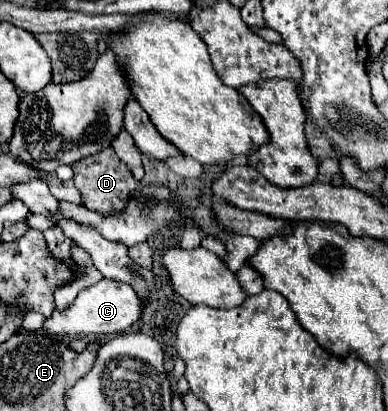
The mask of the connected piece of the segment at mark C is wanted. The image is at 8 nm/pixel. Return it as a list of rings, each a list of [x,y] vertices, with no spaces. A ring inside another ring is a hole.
[[[101,279],[99,283],[83,289],[73,305],[59,313],[53,311],[53,317],[45,321],[45,329],[59,335],[71,335],[71,337],[99,337],[99,335],[111,335],[111,333],[123,333],[131,329],[139,319],[143,317],[143,299],[133,291],[131,285],[115,281],[115,279]]]

